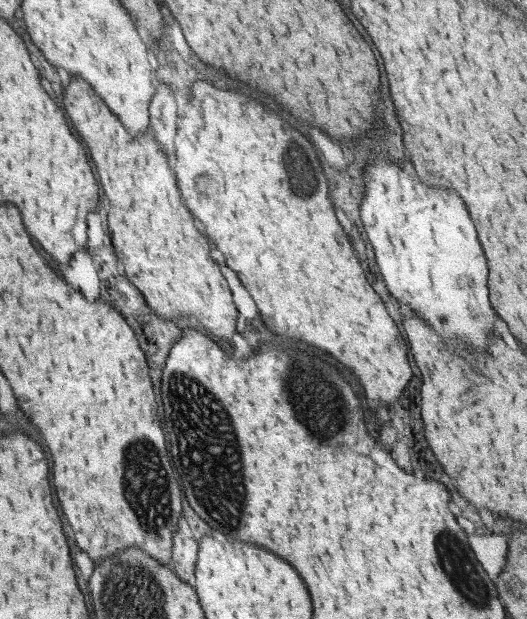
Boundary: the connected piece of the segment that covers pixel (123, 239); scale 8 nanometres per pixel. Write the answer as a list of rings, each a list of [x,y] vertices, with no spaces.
[[[71,79],[65,89],[63,105],[67,117],[87,145],[89,157],[95,164],[103,195],[109,199],[110,209],[107,223],[110,238],[114,245],[116,256],[124,265],[127,279],[144,295],[146,304],[152,312],[161,319],[169,320],[175,317],[193,317],[210,337],[223,346],[232,347],[232,335],[236,332],[235,322],[237,308],[232,300],[232,293],[227,280],[221,275],[220,259],[213,253],[211,241],[203,237],[204,233],[181,200],[181,193],[177,190],[175,177],[171,176],[173,160],[162,149],[149,127],[139,139],[133,139],[125,126],[119,121],[115,113],[93,91],[93,88],[82,79]]]

